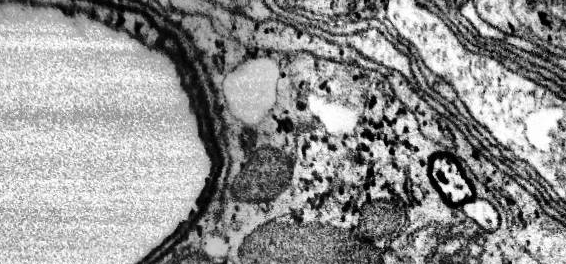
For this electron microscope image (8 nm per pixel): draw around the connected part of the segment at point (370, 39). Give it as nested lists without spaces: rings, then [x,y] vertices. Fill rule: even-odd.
[[[368,29],[368,31],[346,35],[346,37],[336,37],[336,41],[354,47],[360,55],[376,61],[378,65],[382,65],[386,69],[400,71],[408,79],[412,89],[426,99],[426,93],[420,91],[420,87],[418,87],[418,83],[410,71],[410,59],[404,53],[400,53],[378,29]]]

